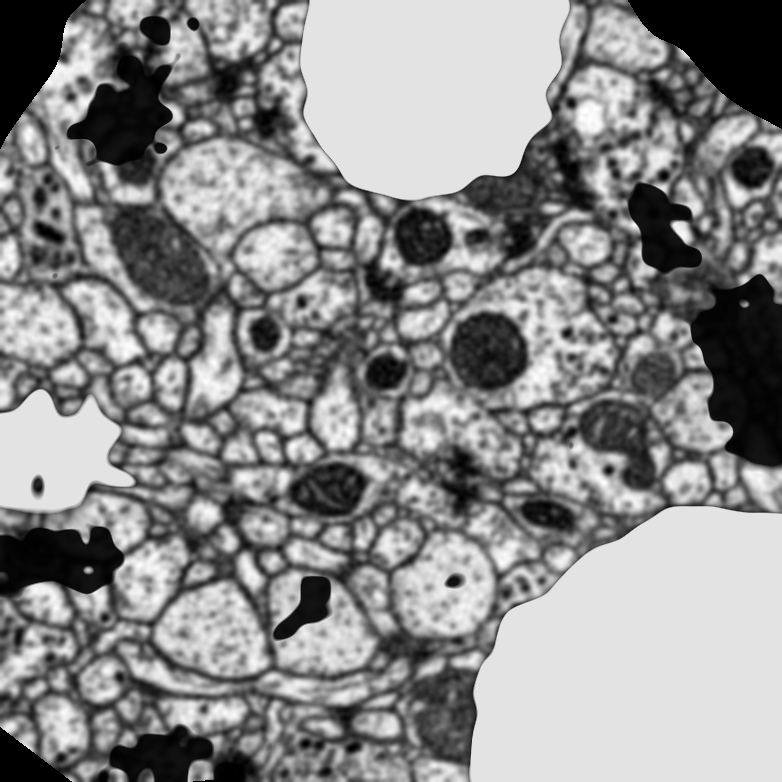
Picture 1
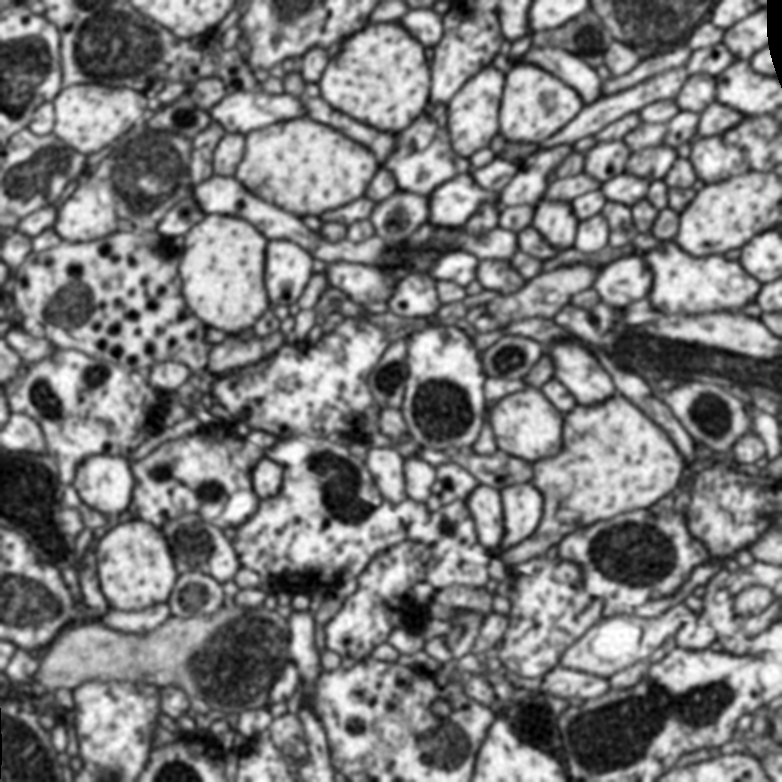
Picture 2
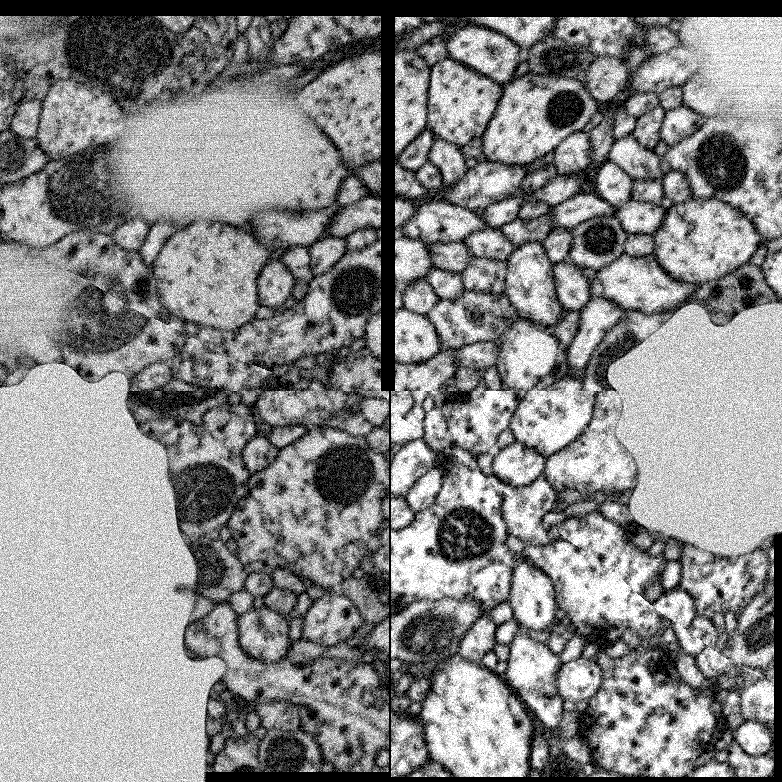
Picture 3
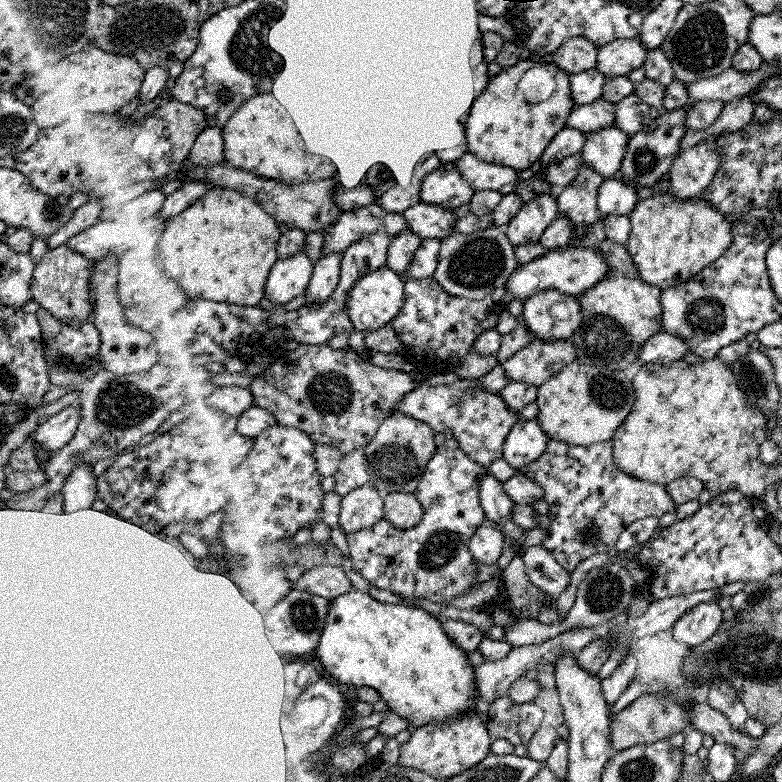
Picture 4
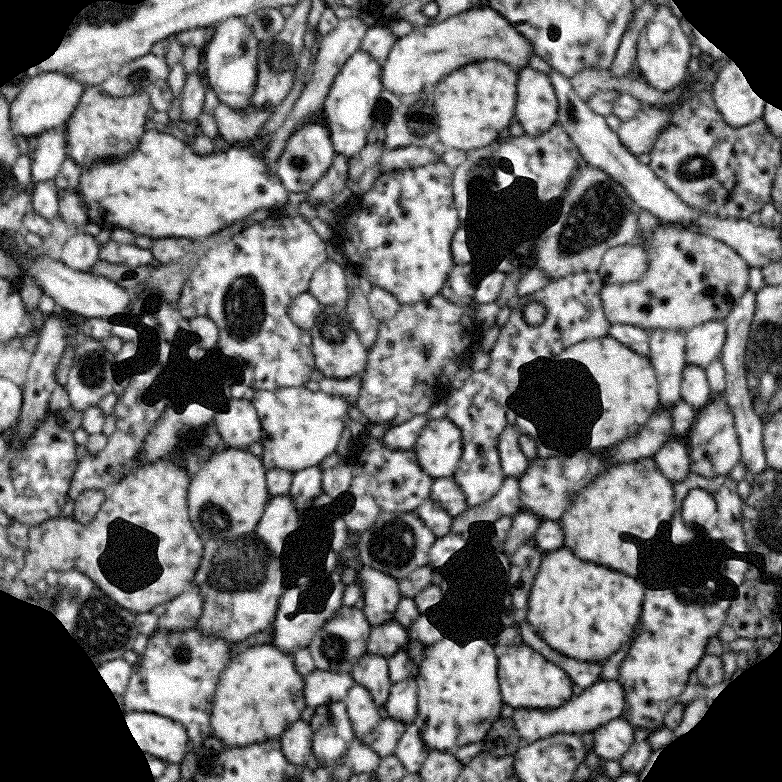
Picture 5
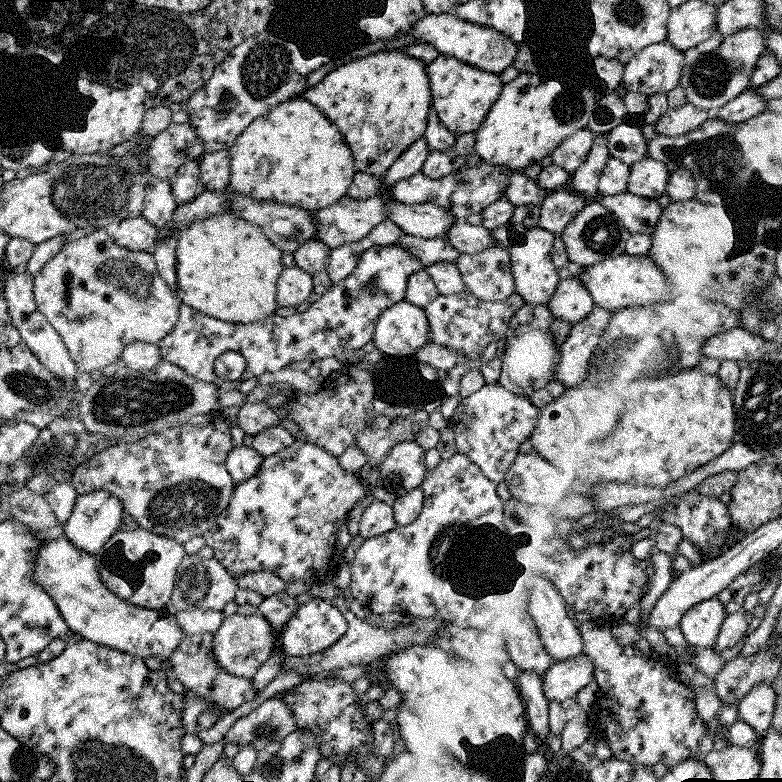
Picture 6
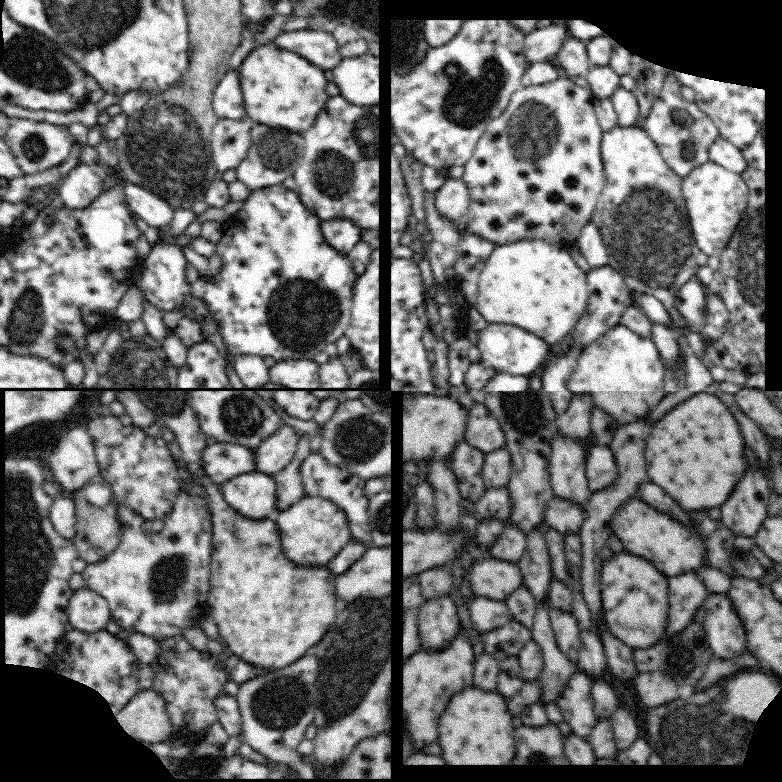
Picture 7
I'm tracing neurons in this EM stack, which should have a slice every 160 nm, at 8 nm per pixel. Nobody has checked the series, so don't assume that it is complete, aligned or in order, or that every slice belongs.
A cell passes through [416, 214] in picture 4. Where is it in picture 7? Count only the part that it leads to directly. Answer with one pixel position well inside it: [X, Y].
[511, 545]

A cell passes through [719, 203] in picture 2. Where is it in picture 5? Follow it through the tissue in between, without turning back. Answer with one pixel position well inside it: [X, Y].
[260, 693]

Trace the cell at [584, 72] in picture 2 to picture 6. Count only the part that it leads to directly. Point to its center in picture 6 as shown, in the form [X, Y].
[483, 48]

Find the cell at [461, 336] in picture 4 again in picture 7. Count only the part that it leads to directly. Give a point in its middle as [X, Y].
[466, 461]

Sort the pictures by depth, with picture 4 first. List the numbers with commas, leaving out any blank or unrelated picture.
4, 5, 6, 3, 1, 7, 2

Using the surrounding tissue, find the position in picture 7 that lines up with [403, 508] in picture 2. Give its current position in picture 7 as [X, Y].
[256, 377]

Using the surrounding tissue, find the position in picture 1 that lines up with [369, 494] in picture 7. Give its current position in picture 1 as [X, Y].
[302, 327]

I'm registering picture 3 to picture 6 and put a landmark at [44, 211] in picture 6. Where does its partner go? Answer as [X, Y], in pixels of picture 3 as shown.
[26, 213]

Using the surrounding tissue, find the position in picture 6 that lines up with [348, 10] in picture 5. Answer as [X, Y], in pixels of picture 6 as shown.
[178, 719]

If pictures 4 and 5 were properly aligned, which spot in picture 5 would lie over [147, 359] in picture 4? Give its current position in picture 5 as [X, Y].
[608, 264]

